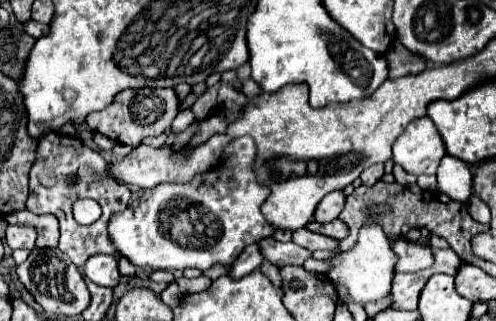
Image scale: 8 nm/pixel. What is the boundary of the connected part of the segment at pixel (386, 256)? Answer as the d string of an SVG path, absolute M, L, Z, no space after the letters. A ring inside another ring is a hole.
M364 225L358 235L356 247L348 253L340 253L338 257L330 259L334 263L334 269L328 273L328 277L334 281L336 287L346 285L350 291L350 297L360 305L386 297L392 289L394 265L398 261L398 257L392 251L392 243L394 241L384 235L380 225Z

